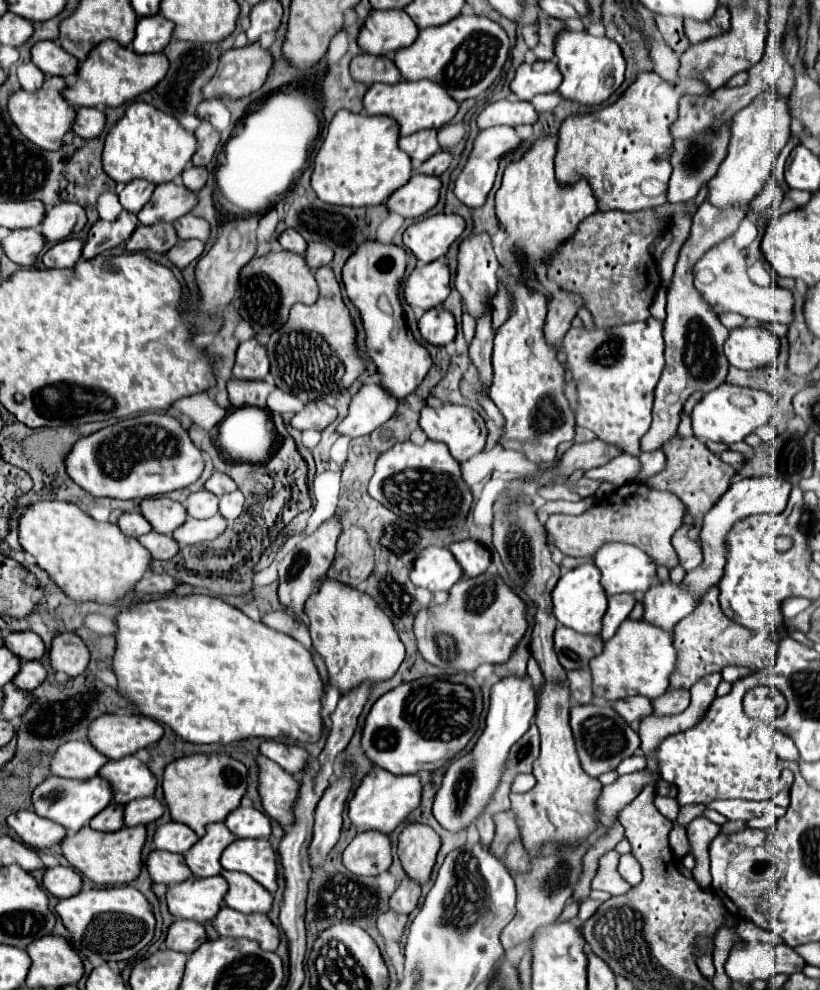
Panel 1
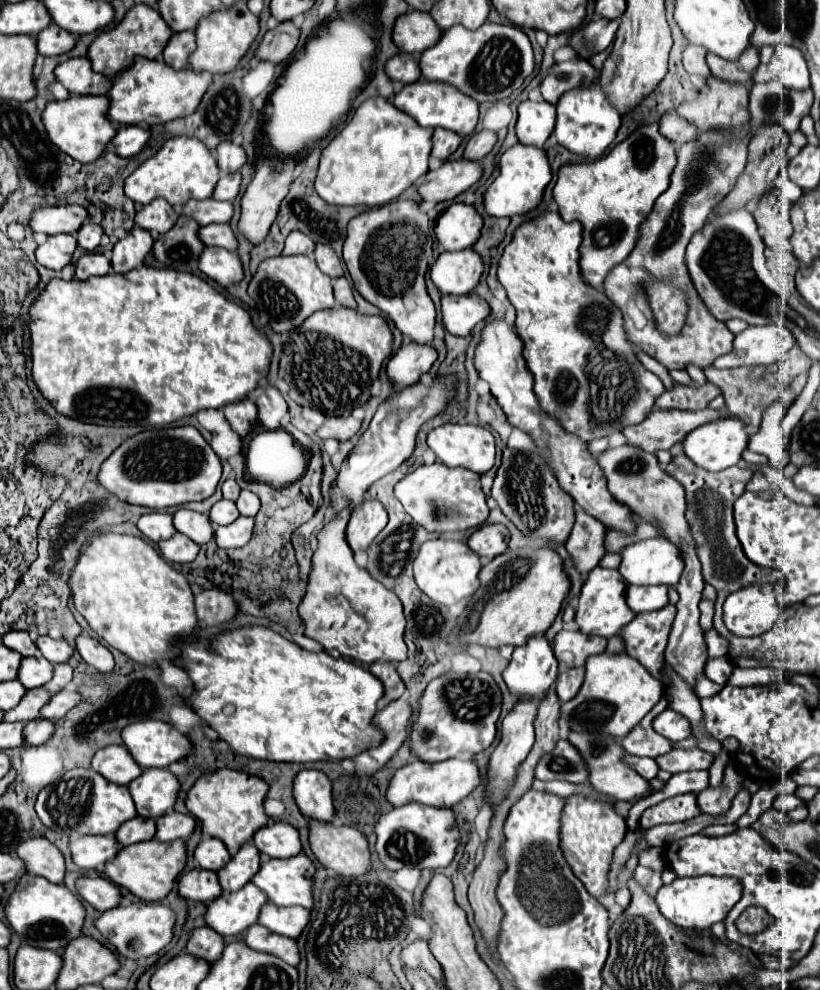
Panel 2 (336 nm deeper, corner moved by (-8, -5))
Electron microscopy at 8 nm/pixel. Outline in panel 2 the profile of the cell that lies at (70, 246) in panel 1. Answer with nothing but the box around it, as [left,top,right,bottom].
[75,252,111,280]

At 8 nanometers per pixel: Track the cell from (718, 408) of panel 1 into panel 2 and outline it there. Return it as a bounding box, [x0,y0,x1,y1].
[681,418,749,472]

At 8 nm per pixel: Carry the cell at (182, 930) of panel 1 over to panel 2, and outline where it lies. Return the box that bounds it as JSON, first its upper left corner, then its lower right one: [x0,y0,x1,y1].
[187,926,225,962]

